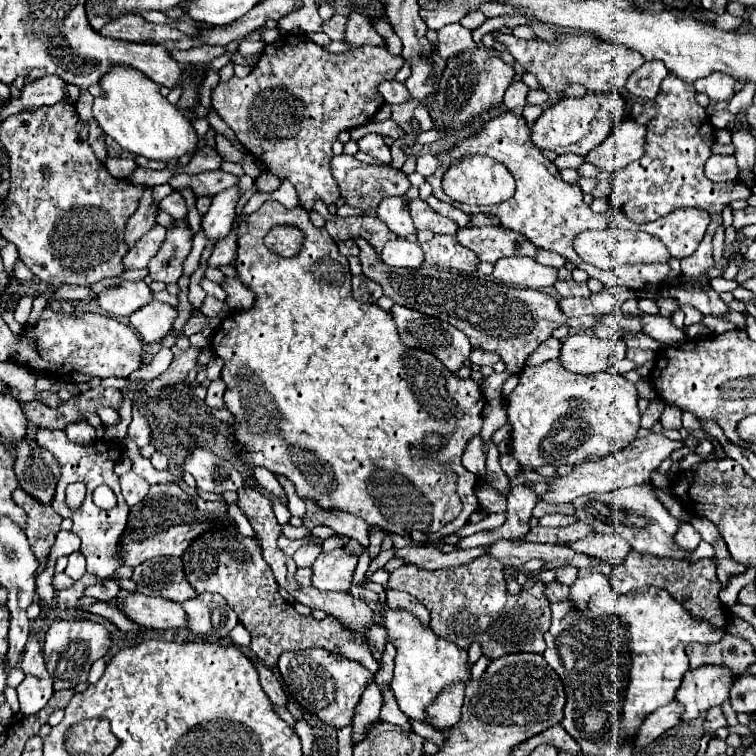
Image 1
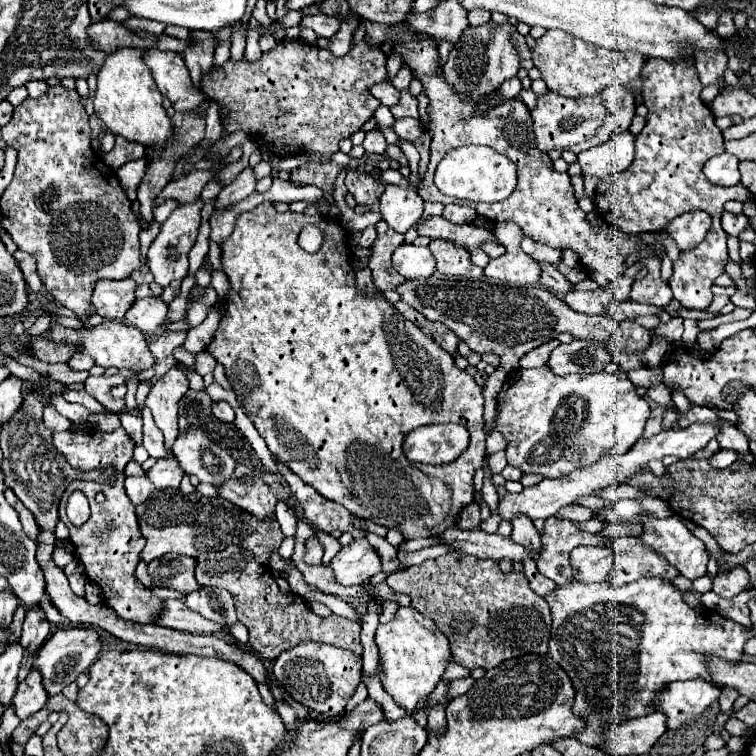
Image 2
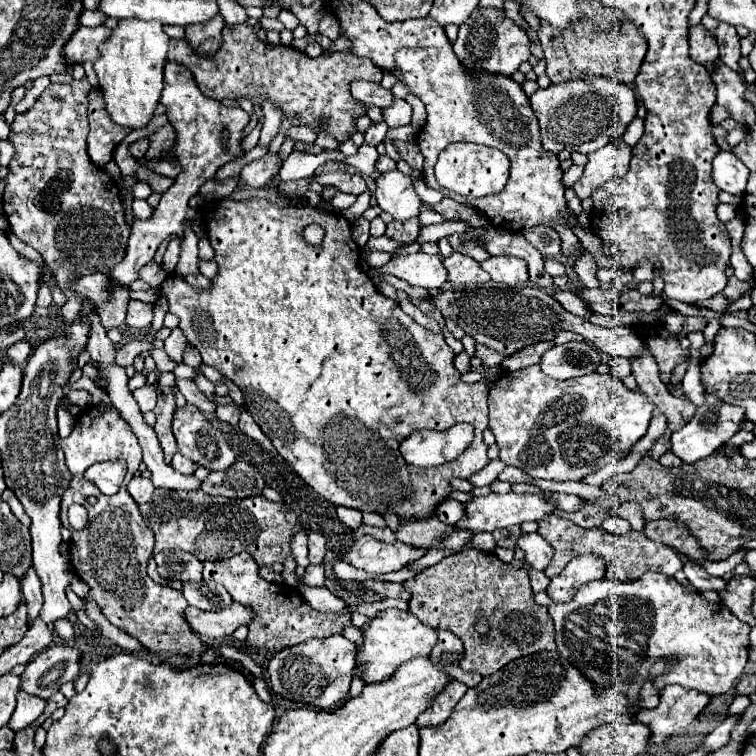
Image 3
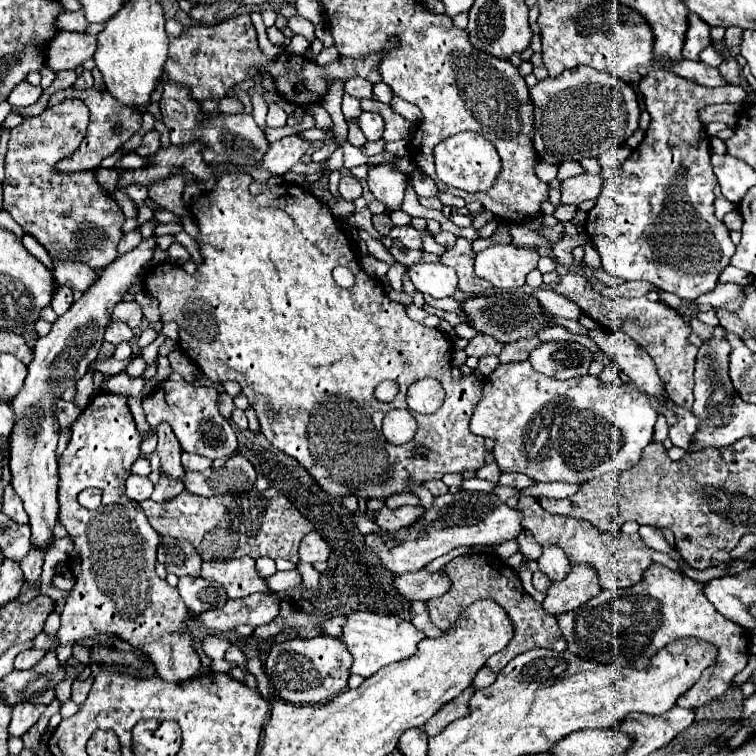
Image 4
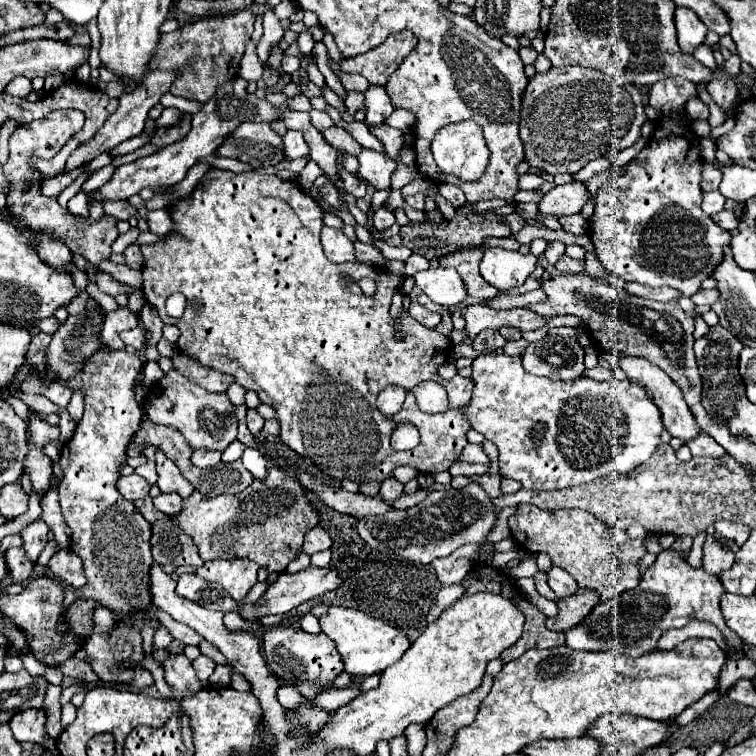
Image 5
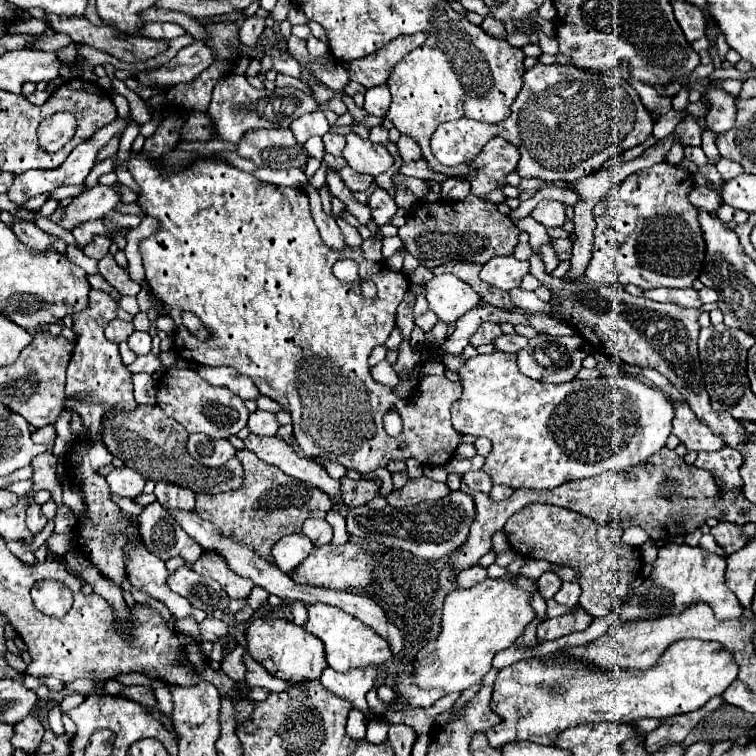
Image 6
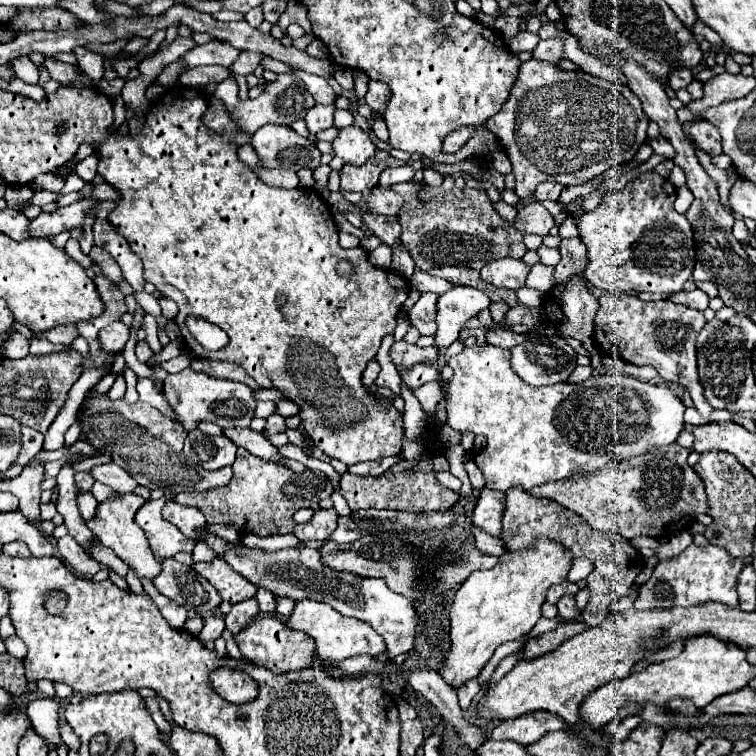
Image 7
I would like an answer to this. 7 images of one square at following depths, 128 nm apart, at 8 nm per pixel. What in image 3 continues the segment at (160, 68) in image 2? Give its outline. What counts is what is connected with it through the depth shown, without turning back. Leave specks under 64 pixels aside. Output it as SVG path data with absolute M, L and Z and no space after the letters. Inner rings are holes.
M168 60L164 64L164 90L162 90L160 102L168 108L168 112L166 112L168 120L176 128L176 134L178 134L174 154L182 162L182 172L176 176L174 184L162 194L162 200L154 208L152 218L148 218L148 220L134 218L126 256L110 272L110 276L124 286L130 286L134 280L138 280L138 270L152 260L152 256L162 240L166 240L168 236L172 236L176 232L178 234L182 232L182 220L201 217L201 213L196 215L197 211L189 207L190 198L198 192L198 188L206 180L214 178L214 172L218 168L222 168L226 162L232 162L242 156L242 152L240 152L242 128L250 120L250 116L242 108L238 108L238 106L228 108L222 102L204 96L200 92L200 88L196 86L192 72L184 64L178 64L172 60Z

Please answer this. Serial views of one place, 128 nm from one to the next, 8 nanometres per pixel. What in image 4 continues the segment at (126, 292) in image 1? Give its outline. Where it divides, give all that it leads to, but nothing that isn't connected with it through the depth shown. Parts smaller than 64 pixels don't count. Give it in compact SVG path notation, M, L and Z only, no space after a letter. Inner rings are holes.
M54 262L54 278L62 286L70 286L72 290L86 292L96 282L96 272L84 268L84 264L68 264L68 262ZM110 320L108 324L106 324L106 332L104 332L104 340L106 342L110 342L110 344L120 344L120 342L128 342L128 340L132 340L134 338L134 330L130 330L128 328L128 324L124 324L124 322L114 322L114 320Z

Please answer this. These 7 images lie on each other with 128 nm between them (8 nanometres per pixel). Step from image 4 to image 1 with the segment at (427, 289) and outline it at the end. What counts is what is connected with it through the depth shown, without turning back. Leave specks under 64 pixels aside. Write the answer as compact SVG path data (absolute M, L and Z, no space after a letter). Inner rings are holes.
M404 238L388 240L380 252L380 258L388 266L404 266L404 268L418 268L424 260L420 244L412 244Z

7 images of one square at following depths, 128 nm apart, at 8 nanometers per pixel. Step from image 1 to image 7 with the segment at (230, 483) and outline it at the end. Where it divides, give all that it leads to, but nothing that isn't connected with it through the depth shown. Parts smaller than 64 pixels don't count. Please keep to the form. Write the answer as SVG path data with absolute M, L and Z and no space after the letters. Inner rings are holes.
M186 368L178 374L168 374L162 392L166 402L174 410L176 420L184 426L186 432L196 430L200 422L214 422L220 428L246 428L254 418L252 410L256 406L256 400L252 398L252 388L240 382L222 380L208 376L204 372L196 372L192 368Z

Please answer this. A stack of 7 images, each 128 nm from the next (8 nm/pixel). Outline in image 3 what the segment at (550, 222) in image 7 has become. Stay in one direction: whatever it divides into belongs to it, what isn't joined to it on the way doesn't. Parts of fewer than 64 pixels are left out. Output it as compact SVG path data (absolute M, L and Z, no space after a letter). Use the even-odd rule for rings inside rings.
M616 138L608 146L588 154L588 164L584 166L584 174L574 184L576 196L588 198L592 190L598 188L600 184L616 176L624 176L628 172L628 164L630 164L630 146L622 138Z

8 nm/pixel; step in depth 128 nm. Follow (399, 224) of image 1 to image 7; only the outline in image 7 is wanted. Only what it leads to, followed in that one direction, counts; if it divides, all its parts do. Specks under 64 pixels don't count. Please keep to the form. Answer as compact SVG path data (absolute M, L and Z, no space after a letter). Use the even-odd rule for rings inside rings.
M358 126L342 128L340 134L336 136L336 140L332 142L332 146L334 146L334 154L338 158L342 158L346 164L354 164L354 166L366 164L378 152L378 148L370 140L370 136Z

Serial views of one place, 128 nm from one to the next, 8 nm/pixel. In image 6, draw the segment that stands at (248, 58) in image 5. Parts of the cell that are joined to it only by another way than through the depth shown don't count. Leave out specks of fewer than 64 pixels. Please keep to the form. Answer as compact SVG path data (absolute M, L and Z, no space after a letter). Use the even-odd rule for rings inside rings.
M260 16L246 18L240 28L240 42L248 48L254 48L256 42L260 40L264 28L266 28L266 18L260 18Z

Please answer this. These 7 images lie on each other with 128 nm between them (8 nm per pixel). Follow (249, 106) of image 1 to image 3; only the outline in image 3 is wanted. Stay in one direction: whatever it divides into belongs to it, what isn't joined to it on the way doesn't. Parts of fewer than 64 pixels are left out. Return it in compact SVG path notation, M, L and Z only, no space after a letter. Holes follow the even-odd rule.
M248 24L224 28L222 46L210 58L196 56L186 40L170 40L168 60L186 64L204 96L216 100L238 100L244 96L256 106L270 100L284 112L284 118L296 118L298 124L312 128L316 134L326 130L338 144L348 142L350 136L358 132L356 118L366 116L366 106L350 94L350 84L354 80L380 82L384 74L382 68L372 64L372 60L352 52L324 52L318 58L310 58L292 46L268 48L258 36L254 36L252 26Z

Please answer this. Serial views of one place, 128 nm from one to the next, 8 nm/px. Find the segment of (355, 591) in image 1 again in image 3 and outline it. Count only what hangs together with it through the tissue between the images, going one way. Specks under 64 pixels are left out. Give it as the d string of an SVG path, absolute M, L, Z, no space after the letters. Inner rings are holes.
M398 608L384 610L376 620L362 626L362 632L364 632L364 644L358 658L368 666L364 674L364 682L368 684L380 684L392 678L402 664L406 664L416 656L430 656L432 648L438 642L436 628L428 628L412 612L404 612Z

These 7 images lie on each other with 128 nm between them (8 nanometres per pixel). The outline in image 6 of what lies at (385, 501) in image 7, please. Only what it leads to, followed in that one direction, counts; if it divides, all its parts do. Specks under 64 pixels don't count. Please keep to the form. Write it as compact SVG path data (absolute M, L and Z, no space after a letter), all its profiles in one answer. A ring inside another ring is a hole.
M420 476L418 480L408 480L404 488L394 490L386 496L388 504L394 508L404 508L404 506L412 506L418 504L422 500L438 500L444 498L450 492L450 488L442 482L434 482L426 476ZM342 478L342 488L344 488L344 504L346 506L362 506L378 494L378 486L364 478L358 482L354 482L350 478Z

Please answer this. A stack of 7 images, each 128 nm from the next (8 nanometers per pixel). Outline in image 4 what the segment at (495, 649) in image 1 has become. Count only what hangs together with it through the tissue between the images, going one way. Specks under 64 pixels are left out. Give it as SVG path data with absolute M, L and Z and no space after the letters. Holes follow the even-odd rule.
M470 552L466 556L458 556L454 560L450 560L444 568L444 574L448 574L452 586L450 590L434 600L426 602L426 610L428 616L432 620L432 624L436 624L440 630L448 630L454 628L462 610L468 608L470 604L478 602L478 600L494 600L498 606L502 606L514 626L514 636L508 642L508 646L504 646L504 650L500 650L496 656L490 656L486 660L486 668L492 672L500 672L512 658L516 658L518 654L530 650L530 648L552 648L552 650L564 650L566 648L566 640L556 624L556 618L550 616L542 604L536 604L530 600L530 596L524 592L522 582L518 578L518 572L514 568L510 568L508 564L504 564L496 554L492 552Z

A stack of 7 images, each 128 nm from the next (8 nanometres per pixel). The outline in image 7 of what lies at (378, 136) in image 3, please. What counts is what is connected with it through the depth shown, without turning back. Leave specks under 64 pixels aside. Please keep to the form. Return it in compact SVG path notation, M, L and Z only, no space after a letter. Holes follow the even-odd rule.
M370 80L364 100L376 114L382 114L386 110L388 100L390 100L390 88L384 82L372 82Z

